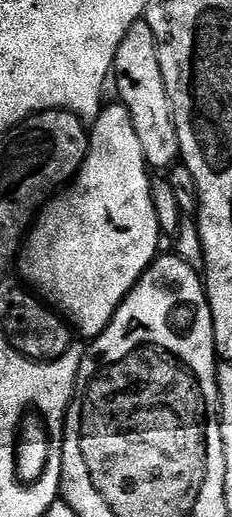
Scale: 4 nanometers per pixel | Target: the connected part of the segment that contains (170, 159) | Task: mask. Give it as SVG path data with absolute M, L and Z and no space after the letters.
M141 18L137 24L130 26L130 30L126 30L126 38L122 38L122 46L118 46L112 71L114 84L116 80L116 92L120 95L117 96L119 103L126 106L134 122L134 130L138 130L138 142L142 142L142 154L149 169L171 169L180 155L177 115L162 78L162 66L158 62L158 42L147 20Z

